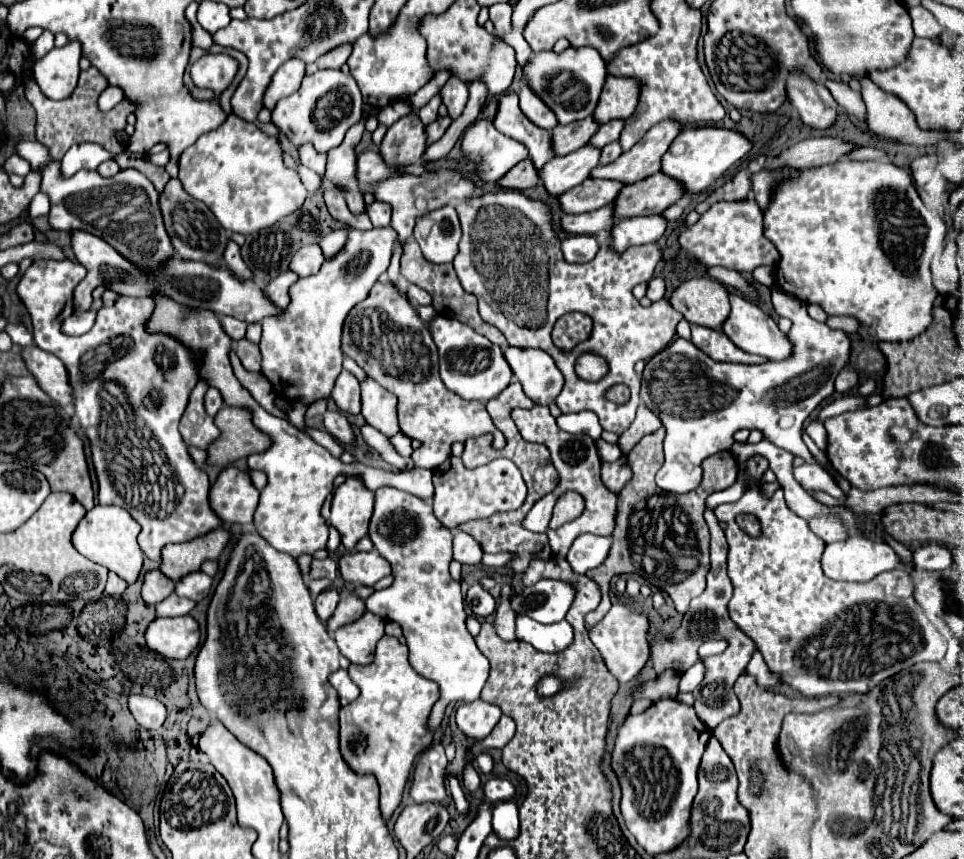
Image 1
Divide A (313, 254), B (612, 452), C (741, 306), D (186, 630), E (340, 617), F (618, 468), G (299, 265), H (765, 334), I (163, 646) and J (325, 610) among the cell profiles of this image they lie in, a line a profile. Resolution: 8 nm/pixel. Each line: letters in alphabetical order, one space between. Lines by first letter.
A G
B
C H
D I
E
F
J

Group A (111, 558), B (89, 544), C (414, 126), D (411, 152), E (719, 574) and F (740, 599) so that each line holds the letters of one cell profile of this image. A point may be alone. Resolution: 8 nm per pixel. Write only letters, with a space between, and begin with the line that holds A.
A B
C D
E
F

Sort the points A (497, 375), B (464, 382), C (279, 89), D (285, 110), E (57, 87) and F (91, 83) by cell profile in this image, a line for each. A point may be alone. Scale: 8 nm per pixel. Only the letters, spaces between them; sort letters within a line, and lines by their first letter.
A B
C
D
E
F

